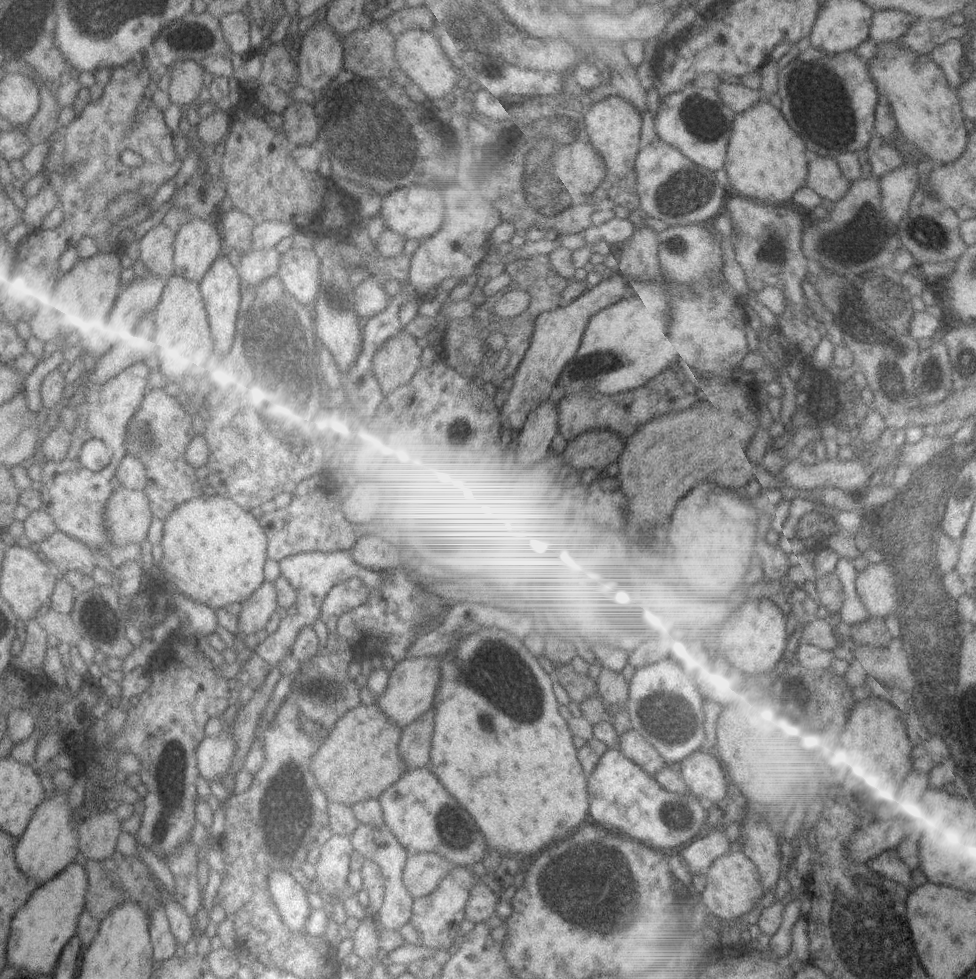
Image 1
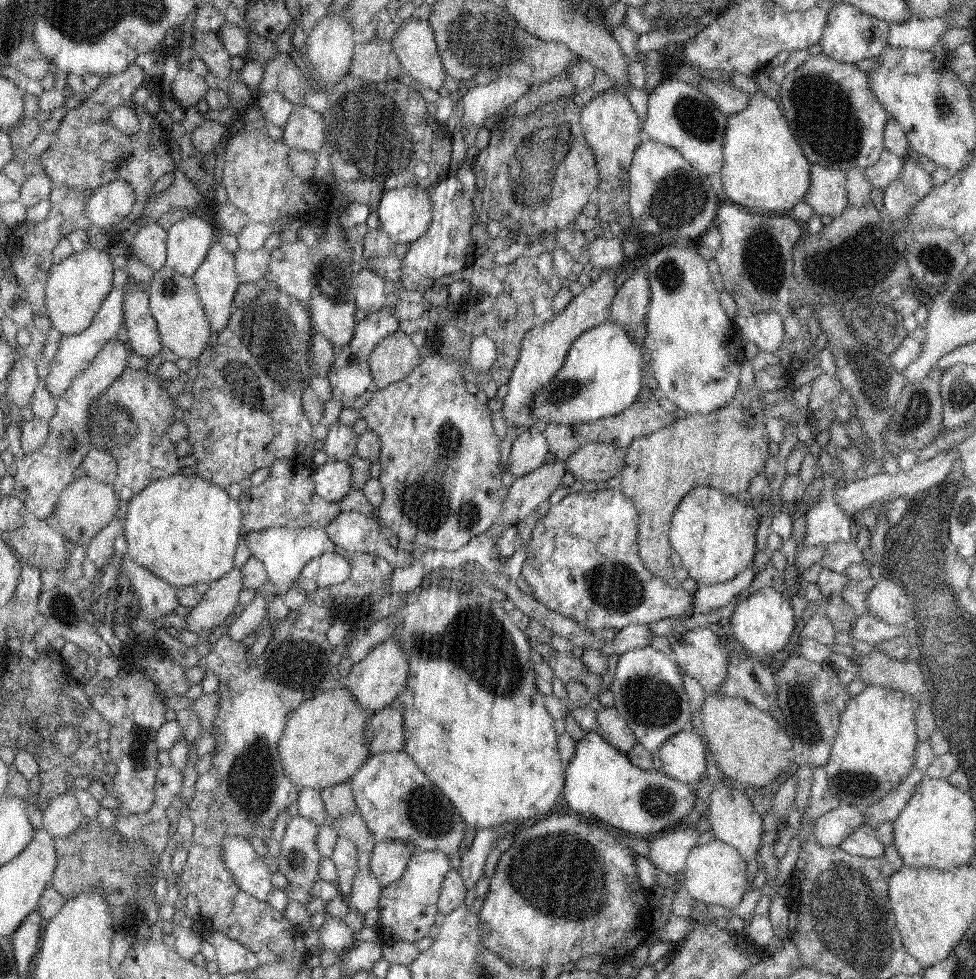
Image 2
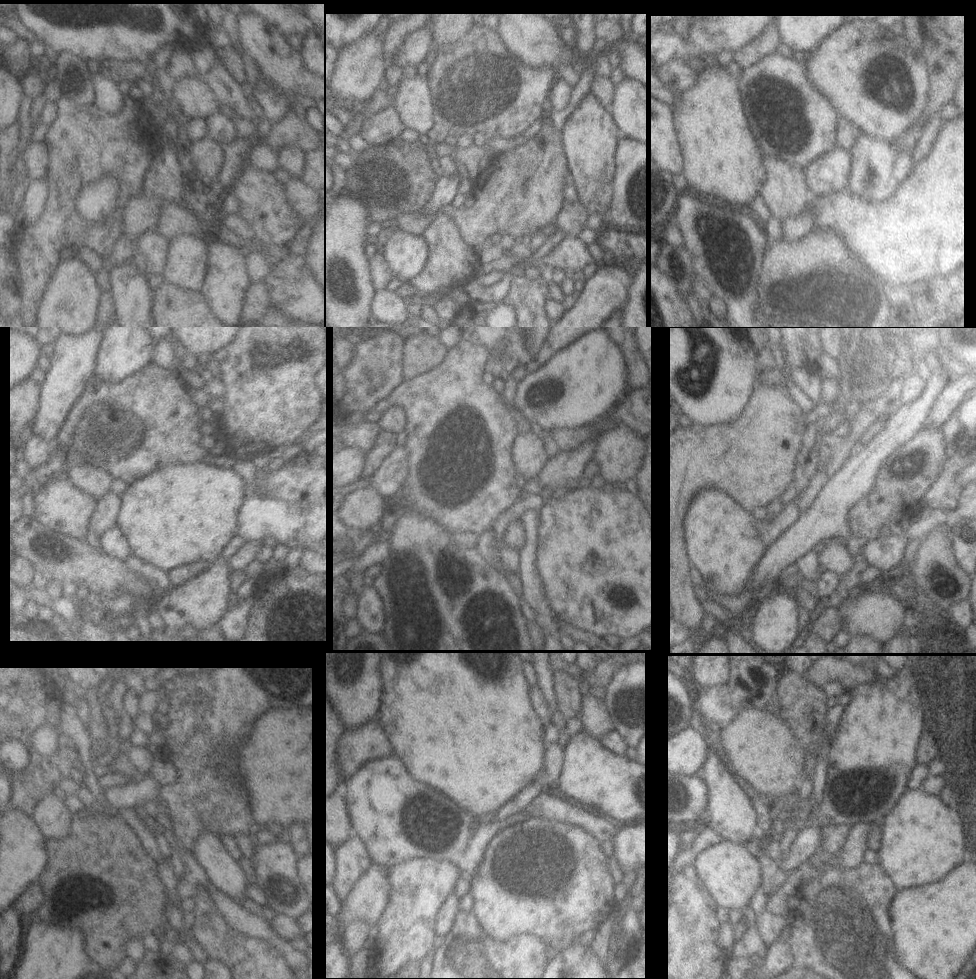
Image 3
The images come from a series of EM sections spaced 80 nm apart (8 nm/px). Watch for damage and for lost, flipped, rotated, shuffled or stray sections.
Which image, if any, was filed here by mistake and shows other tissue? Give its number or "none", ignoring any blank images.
none

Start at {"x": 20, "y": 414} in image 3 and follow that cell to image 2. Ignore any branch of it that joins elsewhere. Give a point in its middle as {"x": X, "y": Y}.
{"x": 24, "y": 379}

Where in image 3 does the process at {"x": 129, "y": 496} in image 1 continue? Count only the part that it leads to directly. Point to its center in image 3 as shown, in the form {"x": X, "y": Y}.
{"x": 60, "y": 505}

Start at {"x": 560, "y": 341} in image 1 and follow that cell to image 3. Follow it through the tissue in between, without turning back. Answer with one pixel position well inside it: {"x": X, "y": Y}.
{"x": 609, "y": 288}

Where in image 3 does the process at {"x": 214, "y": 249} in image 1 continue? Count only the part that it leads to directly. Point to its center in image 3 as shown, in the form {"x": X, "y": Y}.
{"x": 187, "y": 268}

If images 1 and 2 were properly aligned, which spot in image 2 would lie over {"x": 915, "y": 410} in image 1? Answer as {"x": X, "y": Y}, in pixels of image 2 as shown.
{"x": 906, "y": 435}

